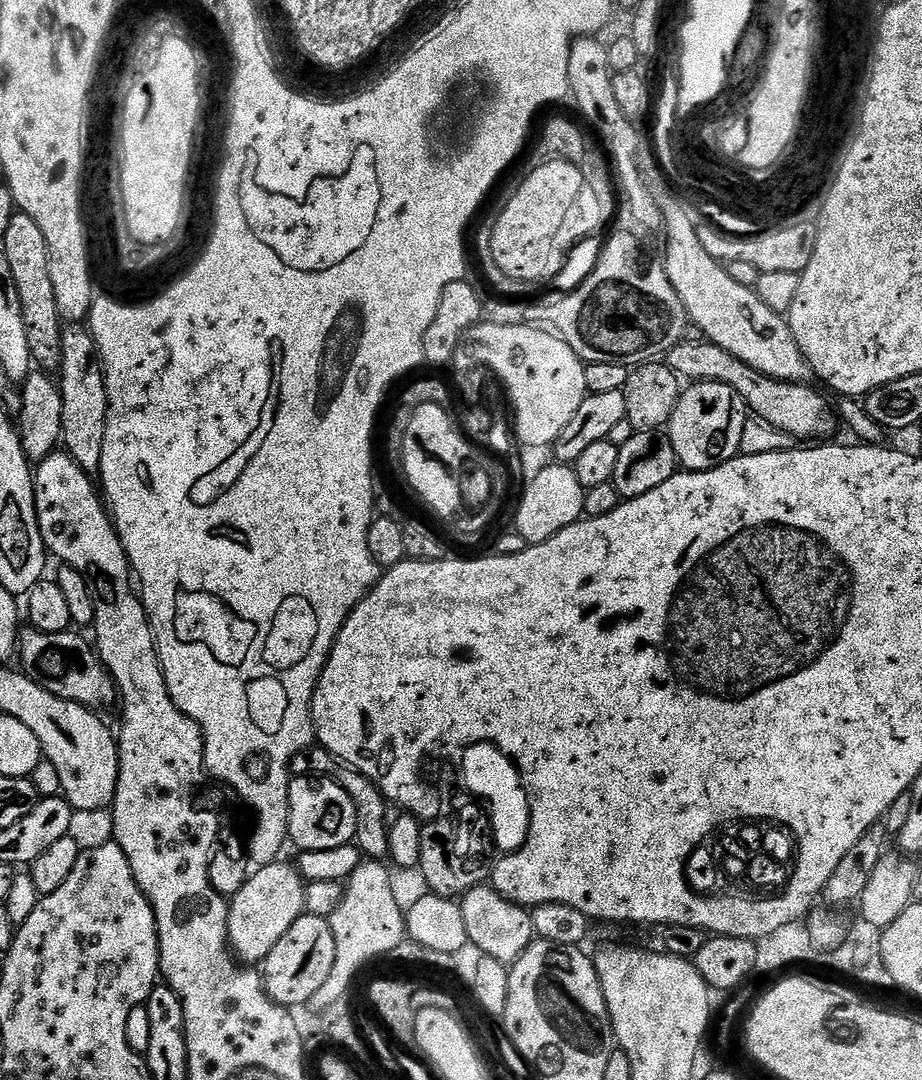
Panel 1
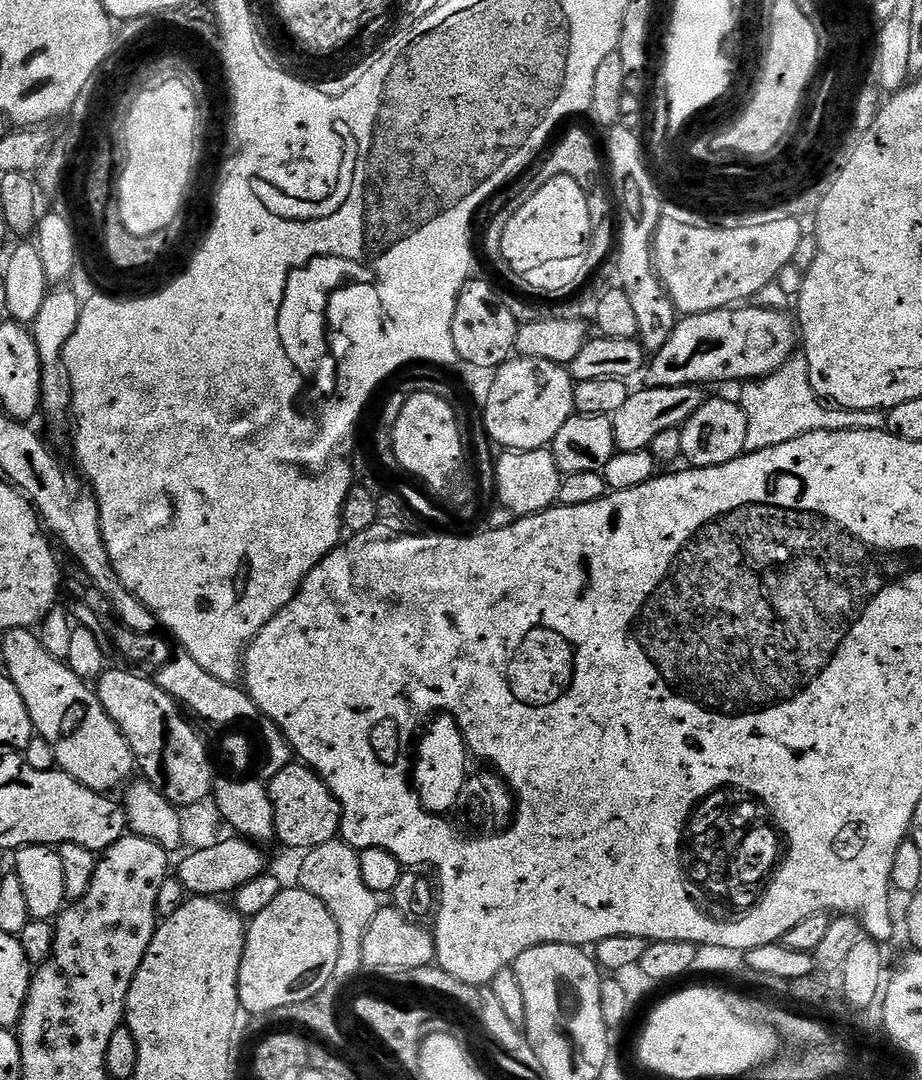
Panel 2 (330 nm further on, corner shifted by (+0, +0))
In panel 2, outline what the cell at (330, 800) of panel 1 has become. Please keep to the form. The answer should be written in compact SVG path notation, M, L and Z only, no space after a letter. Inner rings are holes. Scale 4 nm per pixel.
M300 762L287 764L267 785L273 803L275 839L288 848L309 850L330 843L340 834L340 803L311 768Z

